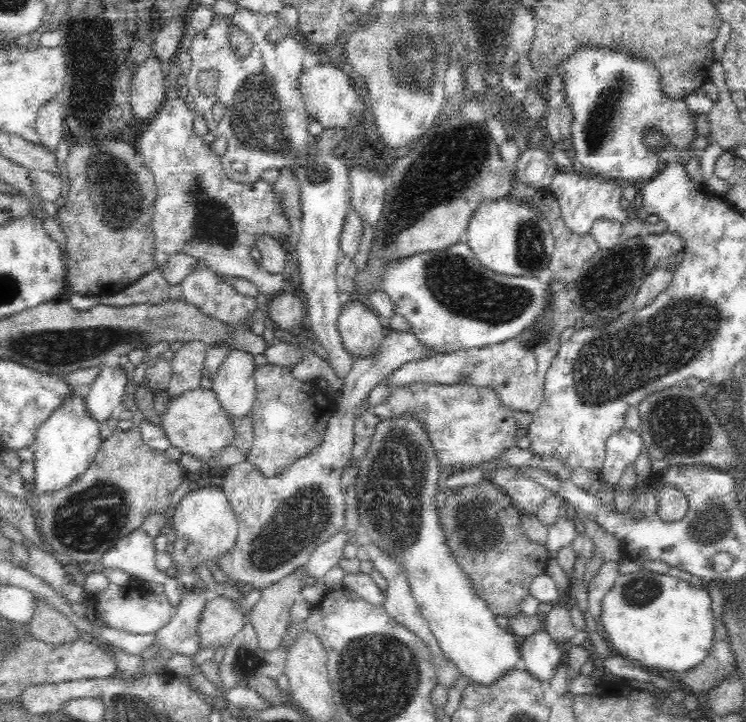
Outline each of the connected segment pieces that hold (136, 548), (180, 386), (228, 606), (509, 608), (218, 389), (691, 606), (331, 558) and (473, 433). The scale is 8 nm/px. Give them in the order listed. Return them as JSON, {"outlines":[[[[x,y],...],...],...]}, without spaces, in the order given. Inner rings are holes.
{"outlines":[[[[142,528],[120,538],[120,542],[116,542],[100,562],[104,568],[122,570],[134,580],[152,580],[156,574],[162,574],[156,568],[154,540]]],[[[186,342],[172,358],[172,380],[168,386],[168,396],[176,398],[198,390],[202,386],[202,370],[208,354],[204,342]]],[[[210,596],[198,624],[200,646],[218,650],[220,646],[226,646],[226,642],[234,638],[244,626],[246,612],[240,602],[226,596]]],[[[480,482],[478,486],[458,488],[458,494],[454,496],[448,492],[448,498],[438,514],[448,548],[466,578],[474,584],[476,594],[488,602],[492,614],[504,616],[508,622],[520,616],[522,602],[530,594],[532,580],[546,572],[550,556],[546,546],[528,540],[522,528],[522,514],[510,496],[492,482]]],[[[234,350],[222,364],[212,390],[224,408],[228,420],[234,422],[234,428],[240,426],[244,418],[248,418],[254,410],[256,402],[256,372],[254,356]]],[[[638,570],[632,574],[620,574],[614,586],[602,600],[602,626],[608,632],[612,646],[620,656],[636,662],[638,666],[652,672],[672,672],[684,676],[688,670],[700,666],[708,656],[714,640],[716,618],[714,618],[714,602],[704,586],[694,586],[670,574],[654,574],[650,570]]],[[[346,528],[338,530],[328,542],[320,544],[320,546],[314,550],[310,562],[306,564],[308,576],[316,578],[318,582],[324,582],[326,572],[332,570],[334,566],[338,566],[338,564],[342,562],[342,558],[344,558],[342,552],[344,552],[344,546],[348,546],[348,544],[352,544],[352,542],[350,542],[350,536],[348,536]]],[[[410,384],[392,388],[392,394],[384,404],[370,410],[380,420],[398,420],[402,414],[412,414],[426,428],[428,440],[436,450],[438,462],[446,470],[476,468],[480,462],[492,462],[506,450],[518,446],[518,428],[514,412],[500,406],[492,388],[476,386],[442,386],[442,384]]]]}

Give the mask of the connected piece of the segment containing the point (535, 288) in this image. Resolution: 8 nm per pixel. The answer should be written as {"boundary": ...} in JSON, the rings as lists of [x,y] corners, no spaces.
{"boundary":[[[460,242],[442,252],[428,252],[428,254],[416,254],[412,258],[402,258],[396,264],[390,262],[382,278],[382,290],[394,302],[394,312],[408,320],[408,328],[412,336],[416,336],[416,340],[436,356],[452,354],[458,350],[476,350],[484,346],[488,348],[492,344],[520,338],[520,334],[524,334],[530,326],[534,326],[550,306],[548,288],[550,282],[544,284],[538,280],[538,276],[510,278],[484,268],[476,260],[468,242]]]}

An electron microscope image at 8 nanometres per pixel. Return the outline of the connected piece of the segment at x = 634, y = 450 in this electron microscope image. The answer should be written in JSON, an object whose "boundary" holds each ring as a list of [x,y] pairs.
{"boundary":[[[628,428],[620,430],[606,444],[606,460],[602,468],[602,480],[608,486],[620,486],[624,470],[634,464],[644,448],[640,432],[632,432]]]}

